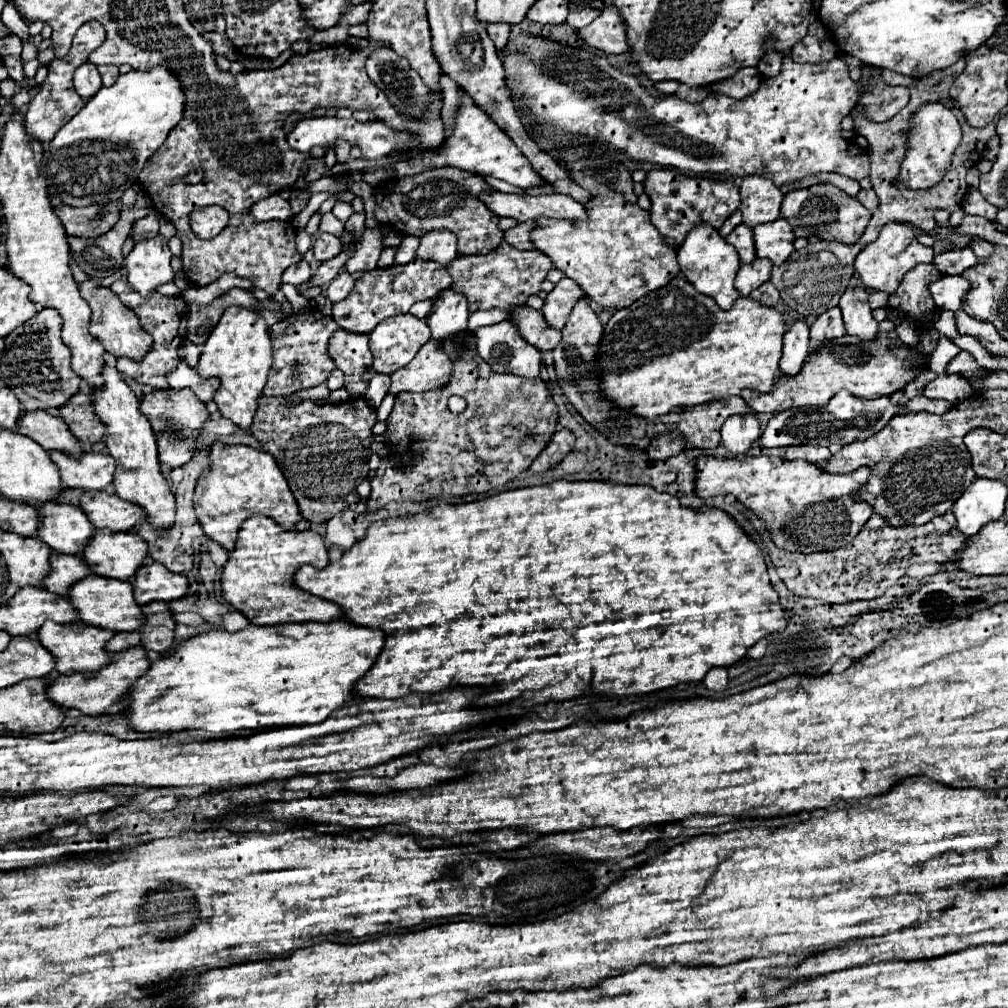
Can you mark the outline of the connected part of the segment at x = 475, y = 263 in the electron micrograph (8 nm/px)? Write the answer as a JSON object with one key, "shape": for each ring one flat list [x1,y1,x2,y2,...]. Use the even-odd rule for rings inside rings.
{"shape":[[502,241,498,249,492,253,458,257,446,269,454,279,452,285,454,291,466,295,470,311,490,311,490,309,508,309,524,305,528,295,540,291,540,283,546,279,546,273,552,269,552,261,538,249,518,251]]}

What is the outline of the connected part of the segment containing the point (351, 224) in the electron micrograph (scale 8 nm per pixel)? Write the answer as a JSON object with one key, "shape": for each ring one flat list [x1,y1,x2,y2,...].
{"shape":[[352,213,344,227,346,227,348,233,358,235,358,239,360,239,360,237,364,235,364,231,366,231,366,225,364,225,364,213]]}

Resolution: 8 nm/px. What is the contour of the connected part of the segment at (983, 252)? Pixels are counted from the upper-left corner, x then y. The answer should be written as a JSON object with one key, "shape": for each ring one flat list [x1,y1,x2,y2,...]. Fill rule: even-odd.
{"shape":[[974,237,974,239,972,239,970,247,972,247,972,251,976,253,976,257,978,257,978,259,986,259,986,257,990,257,990,253,994,251,994,245,990,245,988,241,978,239,978,237]]}

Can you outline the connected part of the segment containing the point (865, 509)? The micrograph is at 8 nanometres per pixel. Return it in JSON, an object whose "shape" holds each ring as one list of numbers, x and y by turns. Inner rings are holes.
{"shape":[[698,457,698,495,712,497,712,495,728,495,732,493,740,503,752,509,770,529,774,543,786,551,826,551,838,549,854,541,860,533,864,523,872,517,874,509,866,501,858,501,854,495,860,491,870,477,870,467,860,467,846,475,836,475,824,471,816,463,806,461,784,461,780,457,748,457,746,461,736,459,720,459,720,457]]}

